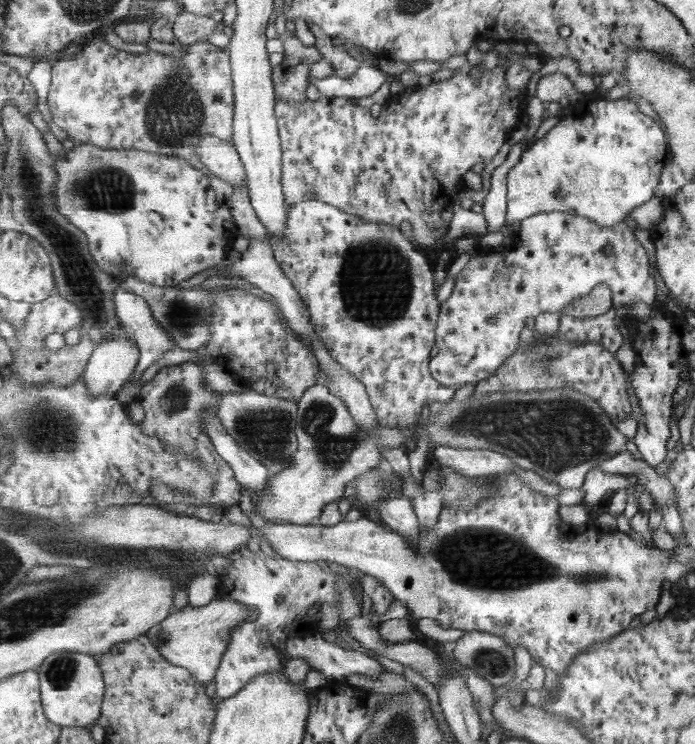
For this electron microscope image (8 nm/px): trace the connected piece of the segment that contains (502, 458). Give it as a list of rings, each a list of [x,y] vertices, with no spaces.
[[[432,446],[431,452],[435,459],[445,467],[473,478],[474,476],[498,477],[500,474],[512,472],[515,460],[509,456],[483,449],[455,449],[449,446]]]

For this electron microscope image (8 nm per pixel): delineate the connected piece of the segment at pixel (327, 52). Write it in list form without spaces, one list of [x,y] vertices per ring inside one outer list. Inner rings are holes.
[[[306,22],[307,28],[315,38],[314,46],[319,50],[319,54],[324,60],[330,62],[334,70],[332,75],[338,78],[351,78],[363,66],[366,61],[364,58],[353,58],[346,50],[333,44],[332,36],[323,32],[319,26],[311,22]]]

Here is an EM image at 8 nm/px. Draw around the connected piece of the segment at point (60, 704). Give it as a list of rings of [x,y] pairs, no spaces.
[[[57,652],[48,656],[37,669],[41,677],[44,714],[62,727],[91,727],[102,717],[106,695],[104,671],[96,657],[75,652]]]

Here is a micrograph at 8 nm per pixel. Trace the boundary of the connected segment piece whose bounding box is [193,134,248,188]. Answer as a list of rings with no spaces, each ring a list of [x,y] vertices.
[[[208,134],[193,147],[198,150],[200,160],[209,172],[230,183],[233,188],[241,188],[248,184],[244,162],[231,140],[221,140]]]

